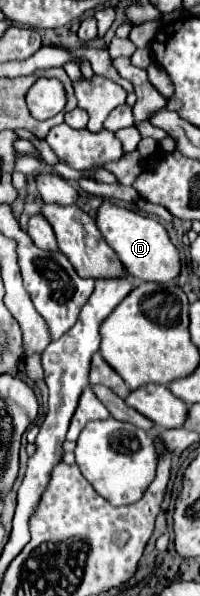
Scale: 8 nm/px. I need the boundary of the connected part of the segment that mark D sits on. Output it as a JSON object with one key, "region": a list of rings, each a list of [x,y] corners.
{"region":[[[108,199],[96,211],[96,225],[104,237],[104,241],[116,251],[124,269],[138,281],[154,281],[154,283],[168,283],[176,281],[180,273],[180,257],[178,249],[172,245],[166,229],[150,217],[142,217],[134,211],[118,207]]]}

